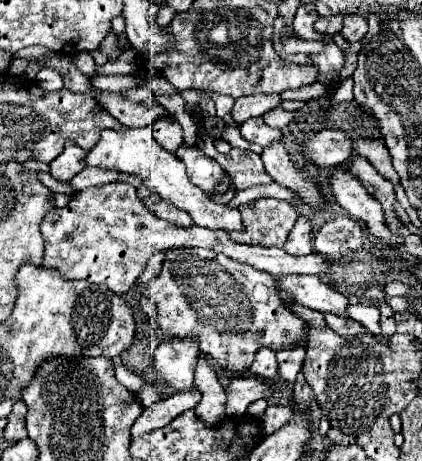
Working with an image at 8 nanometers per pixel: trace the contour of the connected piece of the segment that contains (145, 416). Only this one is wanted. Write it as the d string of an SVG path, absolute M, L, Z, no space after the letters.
M198 389L180 391L180 393L174 393L174 395L158 401L158 403L154 403L152 407L146 407L142 411L142 415L134 421L134 425L130 429L130 437L138 439L140 435L144 435L152 429L160 429L160 427L168 425L182 411L194 409L198 405L200 397L202 397L202 393Z

